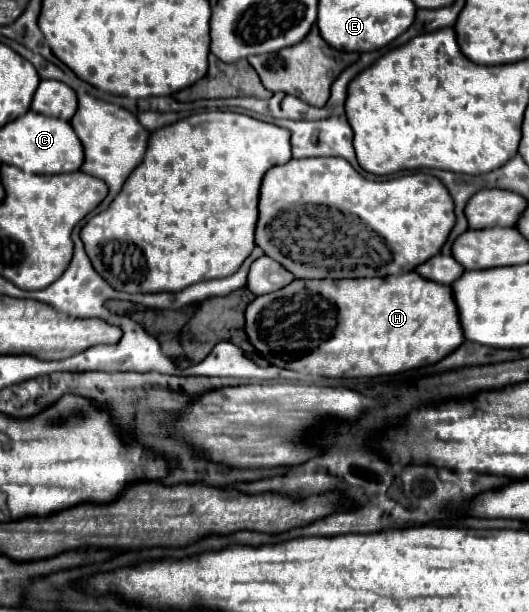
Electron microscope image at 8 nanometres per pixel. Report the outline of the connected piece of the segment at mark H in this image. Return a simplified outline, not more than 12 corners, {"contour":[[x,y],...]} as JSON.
{"contour":[[310,281],[256,297],[266,359],[318,377],[434,365],[466,339],[452,287]]}

